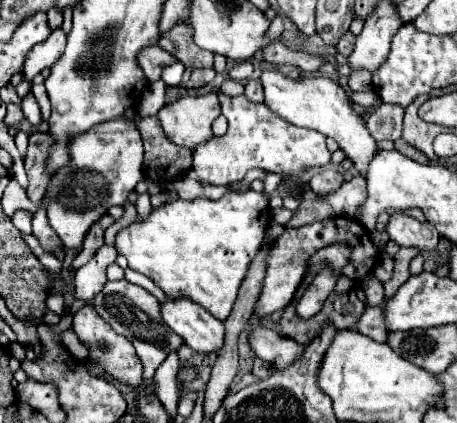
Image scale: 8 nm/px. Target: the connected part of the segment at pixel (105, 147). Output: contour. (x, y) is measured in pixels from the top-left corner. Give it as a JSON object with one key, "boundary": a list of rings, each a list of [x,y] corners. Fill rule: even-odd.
{"boundary":[[[126,116],[100,122],[92,126],[90,132],[80,134],[72,140],[72,164],[58,172],[56,178],[52,178],[46,200],[48,222],[68,250],[80,248],[84,232],[88,232],[88,228],[98,220],[104,210],[108,210],[108,206],[124,204],[134,186],[144,178],[142,156],[142,136],[138,132],[136,120],[130,120]]]}

